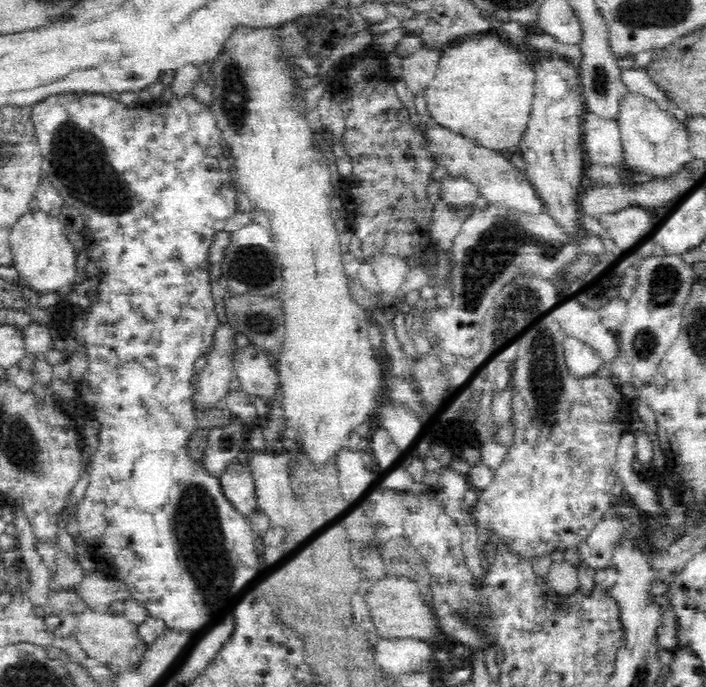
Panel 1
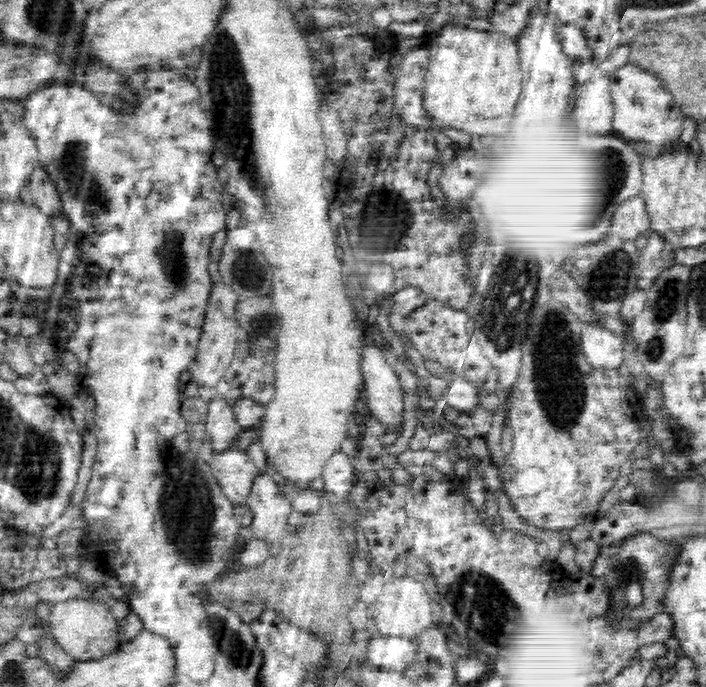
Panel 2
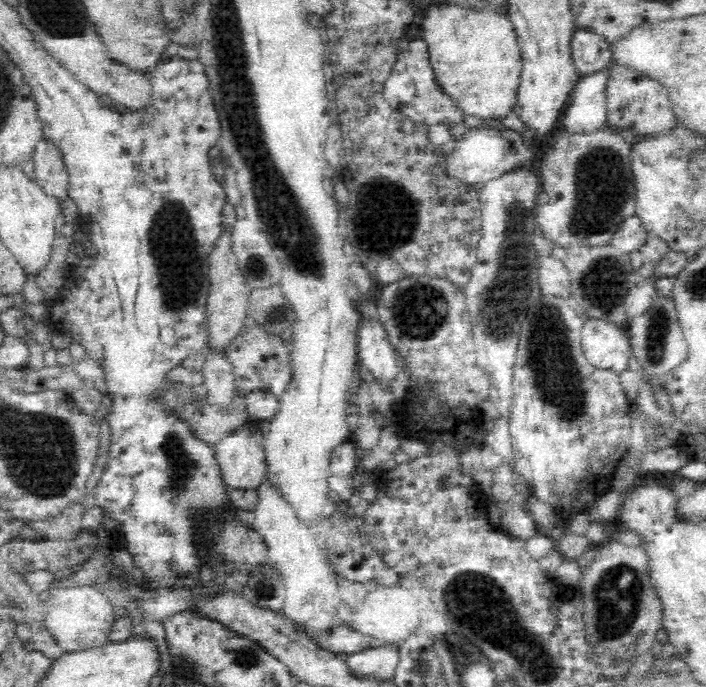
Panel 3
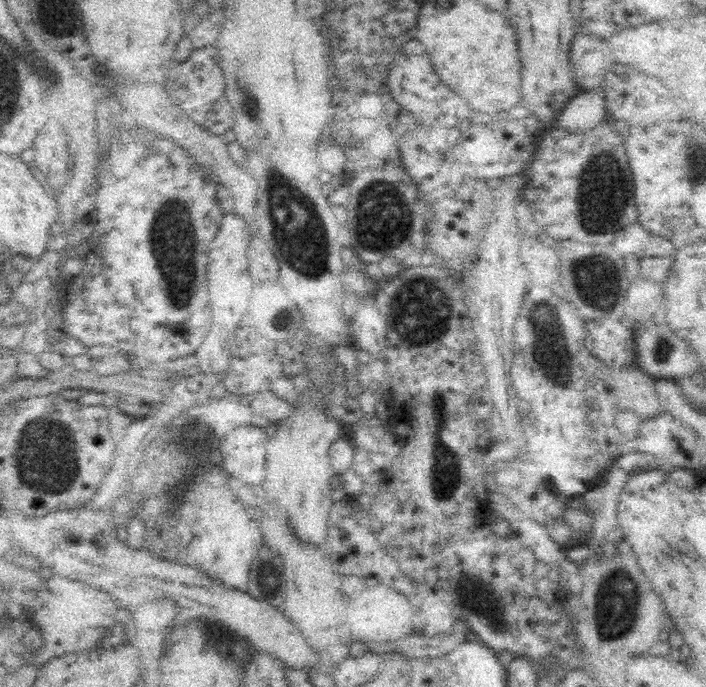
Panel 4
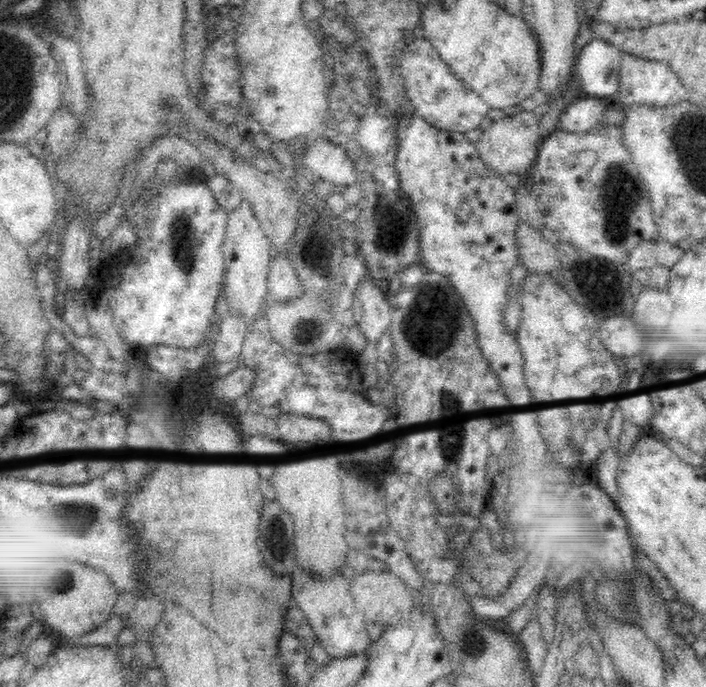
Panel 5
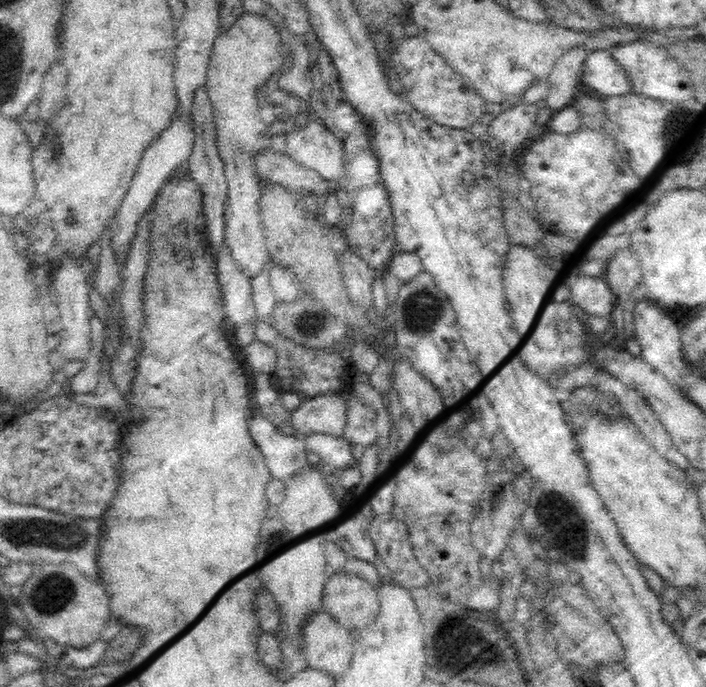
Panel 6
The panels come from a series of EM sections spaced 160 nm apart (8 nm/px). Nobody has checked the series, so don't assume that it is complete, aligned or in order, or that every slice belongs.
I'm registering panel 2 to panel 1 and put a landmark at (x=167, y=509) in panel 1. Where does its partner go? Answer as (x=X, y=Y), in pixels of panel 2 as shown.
(x=157, y=509)

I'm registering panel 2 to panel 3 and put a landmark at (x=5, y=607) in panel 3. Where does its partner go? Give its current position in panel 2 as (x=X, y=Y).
(x=2, y=615)

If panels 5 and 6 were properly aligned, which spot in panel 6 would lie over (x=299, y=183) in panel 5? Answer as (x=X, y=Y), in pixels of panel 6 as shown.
(x=291, y=179)

